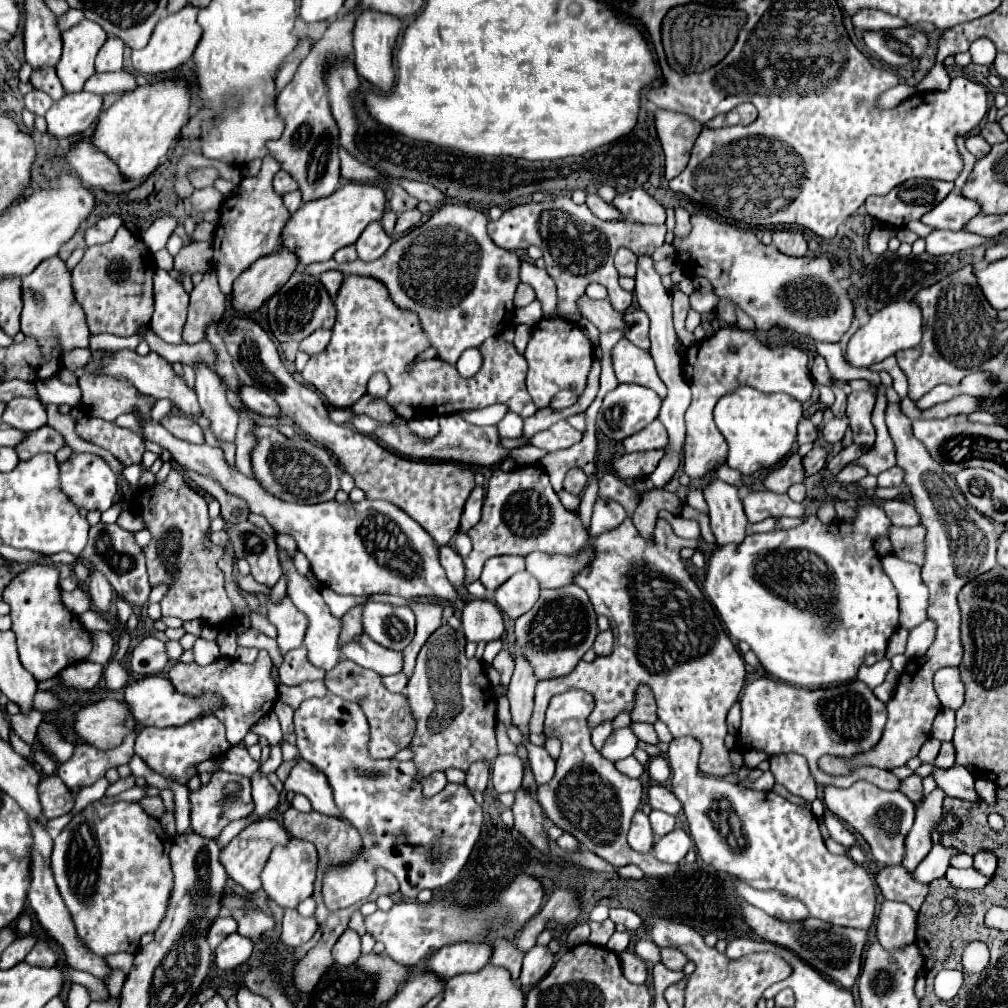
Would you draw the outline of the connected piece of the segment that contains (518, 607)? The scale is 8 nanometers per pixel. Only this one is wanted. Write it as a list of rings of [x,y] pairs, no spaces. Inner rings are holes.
[[[517,572],[501,588],[495,590],[493,598],[495,598],[497,606],[509,618],[515,620],[533,608],[539,594],[541,594],[541,586],[535,580],[535,576],[531,576],[529,572]]]

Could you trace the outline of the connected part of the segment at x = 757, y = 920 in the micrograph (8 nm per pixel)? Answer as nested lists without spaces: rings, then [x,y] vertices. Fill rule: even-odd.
[[[743,898],[739,900],[739,910],[743,920],[751,924],[753,932],[767,942],[775,942],[779,946],[785,946],[799,954],[807,964],[811,964],[815,970],[819,970],[823,976],[829,976],[833,982],[837,982],[843,988],[851,988],[861,972],[861,954],[863,954],[863,942],[867,942],[867,932],[857,928],[841,928],[823,924],[821,920],[807,918],[803,922],[781,922],[773,916],[767,916],[763,910],[747,904]]]

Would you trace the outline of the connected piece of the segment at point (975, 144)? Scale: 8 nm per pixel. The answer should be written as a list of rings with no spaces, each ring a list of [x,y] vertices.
[[[979,134],[967,136],[967,138],[965,138],[965,146],[967,146],[967,150],[969,150],[975,158],[983,158],[983,156],[991,150],[991,146],[989,146]]]

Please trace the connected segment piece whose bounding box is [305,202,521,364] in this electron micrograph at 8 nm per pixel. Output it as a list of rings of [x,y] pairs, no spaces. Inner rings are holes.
[[[449,202],[449,204],[443,204],[441,208],[437,208],[427,222],[419,224],[417,228],[409,230],[405,236],[395,240],[379,260],[363,262],[357,258],[355,262],[345,262],[345,264],[327,260],[327,262],[309,264],[305,268],[305,272],[319,276],[327,270],[341,270],[345,274],[371,276],[371,278],[383,282],[393,304],[419,318],[419,324],[423,328],[429,344],[437,350],[437,358],[447,364],[455,364],[463,350],[481,346],[487,338],[499,334],[499,330],[503,330],[507,324],[511,324],[513,312],[515,312],[513,296],[521,282],[519,280],[521,260],[515,252],[507,252],[507,250],[499,248],[497,244],[493,244],[493,240],[487,234],[487,224],[489,224],[489,218],[483,212],[469,208],[465,204]],[[499,266],[507,266],[507,270],[509,270],[507,280],[501,280],[497,276]]]

